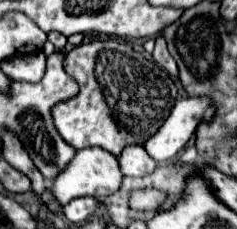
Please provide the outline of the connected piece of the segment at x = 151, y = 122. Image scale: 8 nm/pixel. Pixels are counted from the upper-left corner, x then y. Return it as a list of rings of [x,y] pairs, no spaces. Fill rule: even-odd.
[[[91,40],[65,54],[65,70],[79,84],[77,96],[57,102],[51,116],[61,138],[75,150],[99,146],[113,156],[129,144],[145,144],[169,116],[175,104],[175,84],[169,74],[119,40]]]

